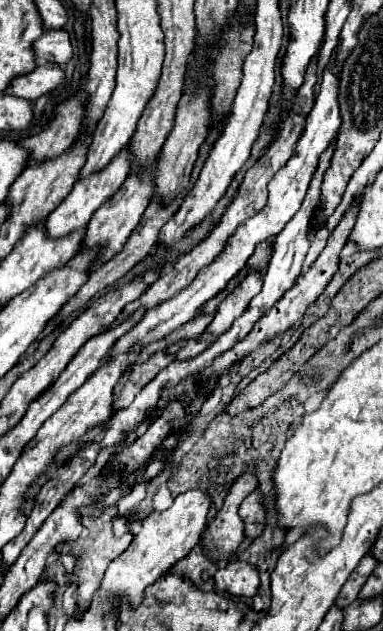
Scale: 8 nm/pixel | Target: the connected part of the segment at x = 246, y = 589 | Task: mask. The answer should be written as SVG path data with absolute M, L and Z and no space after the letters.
M237 559L223 569L217 569L215 585L221 593L235 597L253 597L259 589L259 571L255 565Z

